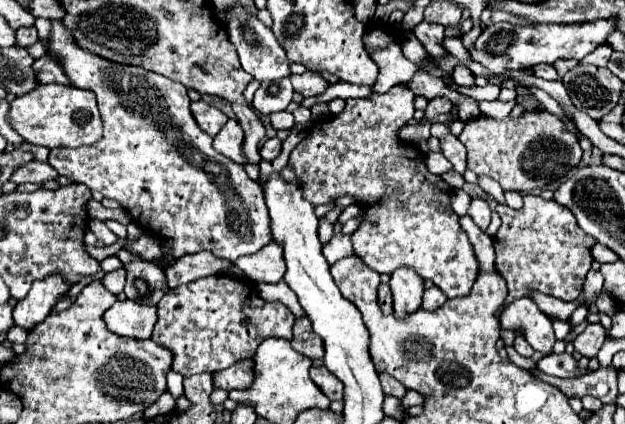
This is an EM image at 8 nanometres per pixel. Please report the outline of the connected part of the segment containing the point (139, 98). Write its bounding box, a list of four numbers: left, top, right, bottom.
[44,20,270,262]

